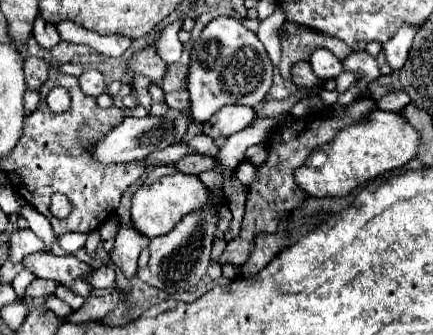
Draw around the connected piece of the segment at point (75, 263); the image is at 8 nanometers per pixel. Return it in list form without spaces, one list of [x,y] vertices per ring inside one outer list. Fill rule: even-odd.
[[[30,253],[22,259],[24,269],[28,269],[34,277],[42,277],[42,279],[56,279],[62,285],[70,287],[74,293],[88,297],[92,291],[92,285],[86,283],[82,279],[84,273],[92,271],[92,267],[88,267],[86,263],[78,261],[74,255],[64,255],[64,257],[56,257],[52,253]]]

